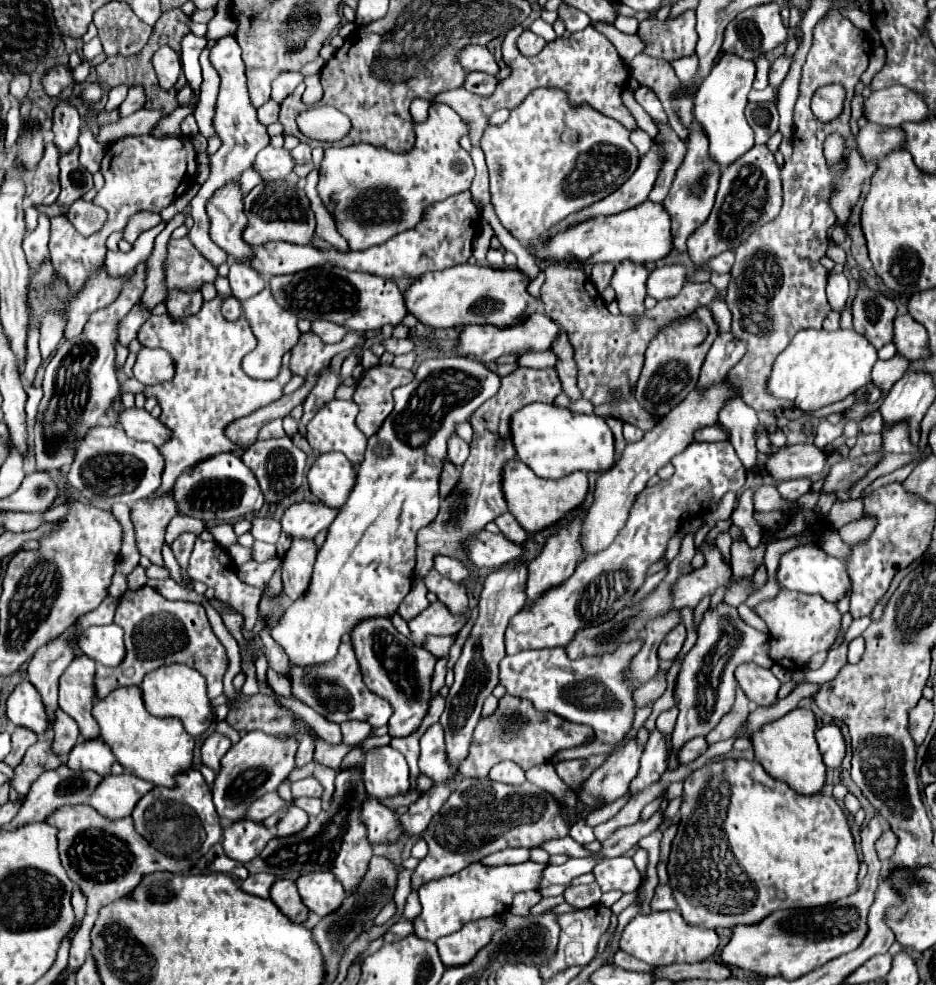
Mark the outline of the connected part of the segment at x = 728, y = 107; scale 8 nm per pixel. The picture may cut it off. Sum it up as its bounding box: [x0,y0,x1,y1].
[695,55,755,167]

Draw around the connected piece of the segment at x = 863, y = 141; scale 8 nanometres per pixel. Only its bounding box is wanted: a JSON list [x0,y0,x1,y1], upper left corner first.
[857,123,905,159]

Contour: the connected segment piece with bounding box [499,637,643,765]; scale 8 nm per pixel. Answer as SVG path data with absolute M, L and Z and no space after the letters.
M633 639L631 643L623 643L613 653L593 655L571 661L563 647L539 649L539 651L521 651L513 657L505 657L499 665L501 685L507 693L517 695L533 703L539 711L551 711L561 719L571 723L583 723L595 729L595 743L585 747L575 747L560 751L551 763L557 765L565 759L587 759L591 755L609 755L613 749L631 733L635 719L635 701L631 683L623 683L623 675L627 675L627 663L639 653L643 639Z

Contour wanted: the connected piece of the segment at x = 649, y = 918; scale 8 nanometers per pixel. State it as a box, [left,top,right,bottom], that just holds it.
[621,911,719,967]

